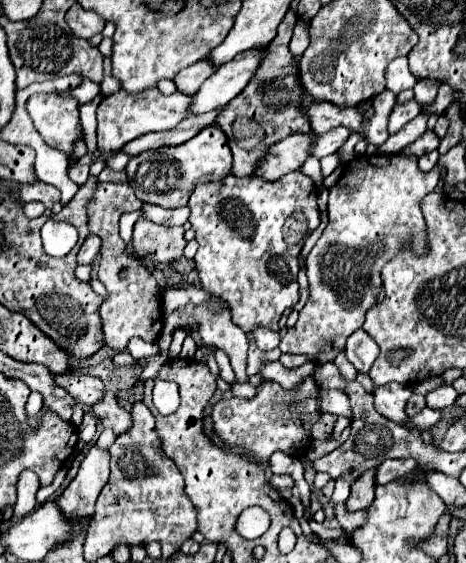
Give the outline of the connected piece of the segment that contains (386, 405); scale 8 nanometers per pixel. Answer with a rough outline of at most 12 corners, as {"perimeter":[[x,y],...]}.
{"perimeter":[[405,385],[373,387],[375,409],[405,425]]}

